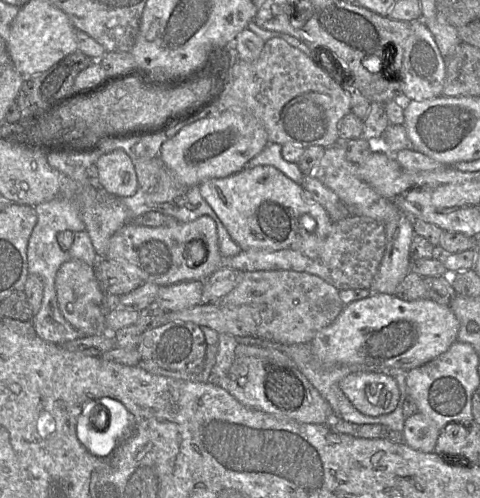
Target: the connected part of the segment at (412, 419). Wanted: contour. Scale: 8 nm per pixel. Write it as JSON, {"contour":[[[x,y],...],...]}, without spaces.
{"contour":[[[417,412],[405,419],[402,439],[415,450],[433,452],[440,432],[432,420]]]}

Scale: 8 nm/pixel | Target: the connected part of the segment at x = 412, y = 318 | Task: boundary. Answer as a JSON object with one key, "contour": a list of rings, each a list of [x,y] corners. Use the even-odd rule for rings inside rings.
{"contour":[[[371,293],[367,298],[345,305],[331,324],[322,328],[310,343],[302,344],[310,344],[314,358],[325,368],[334,365],[363,364],[411,370],[446,352],[457,341],[459,328],[458,319],[447,305],[438,304],[429,298],[404,301],[392,294]]]}

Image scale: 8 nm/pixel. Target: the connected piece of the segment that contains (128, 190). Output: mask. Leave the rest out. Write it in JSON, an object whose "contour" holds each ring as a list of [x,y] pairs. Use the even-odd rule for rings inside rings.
{"contour":[[[117,149],[103,154],[96,162],[99,180],[107,195],[132,197],[138,190],[137,174],[130,156]]]}

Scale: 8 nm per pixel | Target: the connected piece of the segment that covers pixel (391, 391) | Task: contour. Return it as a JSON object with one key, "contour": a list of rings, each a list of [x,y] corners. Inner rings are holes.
{"contour":[[[350,373],[339,382],[339,387],[352,405],[368,416],[392,412],[400,398],[396,381],[383,373]]]}

